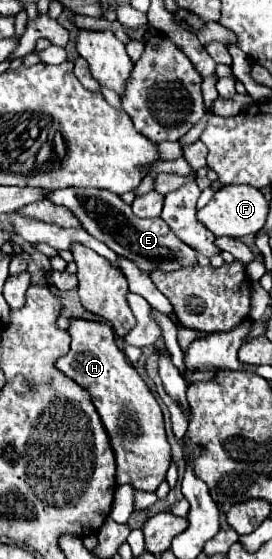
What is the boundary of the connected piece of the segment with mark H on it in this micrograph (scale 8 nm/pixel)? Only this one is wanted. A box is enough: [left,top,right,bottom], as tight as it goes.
[56,320,170,492]

